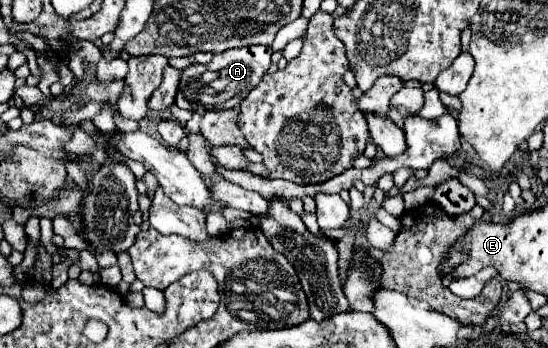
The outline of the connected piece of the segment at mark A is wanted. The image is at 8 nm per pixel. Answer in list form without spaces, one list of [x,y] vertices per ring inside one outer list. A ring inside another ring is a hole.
[[[251,46],[251,48],[235,48],[221,54],[215,54],[209,64],[189,64],[181,70],[181,84],[179,94],[175,96],[175,104],[185,110],[223,110],[223,108],[237,108],[243,96],[251,88],[255,88],[261,76],[271,66],[271,46]],[[205,72],[217,72],[217,78],[211,82],[203,82],[201,76]]]

